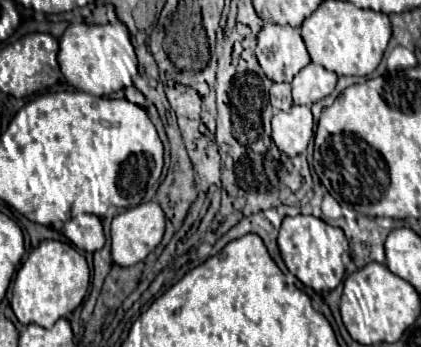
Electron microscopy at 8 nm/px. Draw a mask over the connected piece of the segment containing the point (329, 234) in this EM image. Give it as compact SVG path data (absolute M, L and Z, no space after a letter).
M295 216L285 218L277 236L277 244L285 266L315 292L327 292L339 286L346 272L346 264L351 261L350 247L341 228L333 228L315 216Z

